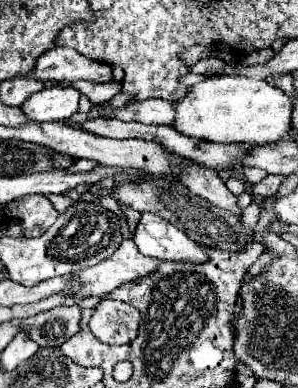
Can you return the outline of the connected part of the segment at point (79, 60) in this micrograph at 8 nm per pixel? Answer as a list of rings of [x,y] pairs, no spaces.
[[[54,47],[46,51],[30,77],[36,77],[40,81],[92,81],[92,83],[108,83],[112,81],[112,67],[104,65],[102,61],[88,59],[74,49],[68,47]]]

